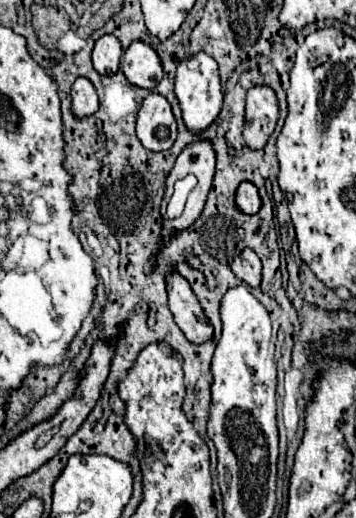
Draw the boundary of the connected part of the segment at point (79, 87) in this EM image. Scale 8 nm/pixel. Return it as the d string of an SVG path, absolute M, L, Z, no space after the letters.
M78 77L70 91L72 111L76 117L88 117L98 111L98 93L86 77Z

